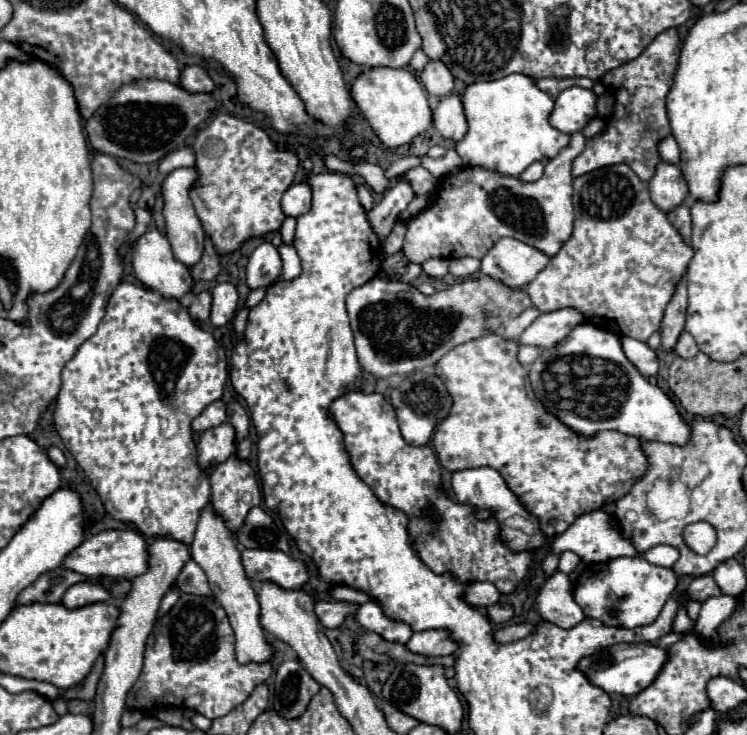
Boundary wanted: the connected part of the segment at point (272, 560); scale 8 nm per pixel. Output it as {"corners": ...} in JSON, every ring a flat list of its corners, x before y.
{"corners":[[242,549,242,565,250,581,270,581,282,589,300,589,308,581,306,565,282,551]]}

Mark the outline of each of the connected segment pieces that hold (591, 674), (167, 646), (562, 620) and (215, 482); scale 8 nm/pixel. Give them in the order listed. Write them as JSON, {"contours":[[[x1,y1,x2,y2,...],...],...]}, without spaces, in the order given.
{"contours":[[[616,643,602,651,596,651,594,655,582,657,578,661,578,671,582,671,592,685,604,689,606,693,632,697,632,695,638,695,656,679,666,657,668,657,666,649,650,645,650,643]],[[182,593,178,603,154,623,152,637,154,641,144,651,142,673,128,693,128,707,154,711,178,705,180,709,196,709,204,717,216,719,244,703,254,687,272,673,270,661,248,665,236,661,234,631,226,611,208,597]],[[554,573,544,587,538,593,538,613,562,627,562,629,570,629,574,625,578,625,580,621,586,619,584,611,576,605,576,601,572,599,572,581,566,573]],[[230,455,214,467,210,475,212,505,226,519,226,525,238,533,250,507,262,503,256,475,246,461]]]}

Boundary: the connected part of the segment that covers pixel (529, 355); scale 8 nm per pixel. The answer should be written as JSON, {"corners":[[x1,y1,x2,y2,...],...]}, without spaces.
{"corners":[[520,345,520,351,518,351,518,361,520,365,528,367,536,361,536,357,540,355,540,349,538,347,526,347,526,345]]}

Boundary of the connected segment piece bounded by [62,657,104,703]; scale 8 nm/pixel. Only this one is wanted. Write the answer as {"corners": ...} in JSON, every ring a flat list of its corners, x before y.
{"corners":[[98,657,98,661,94,663,92,671,88,673,88,677,76,685,76,687,70,687,62,693,62,699,64,701,72,701,72,699,82,699,82,701,88,701,92,703,94,701,94,695,96,695,96,685,98,685,98,679,104,671,104,657]]}

